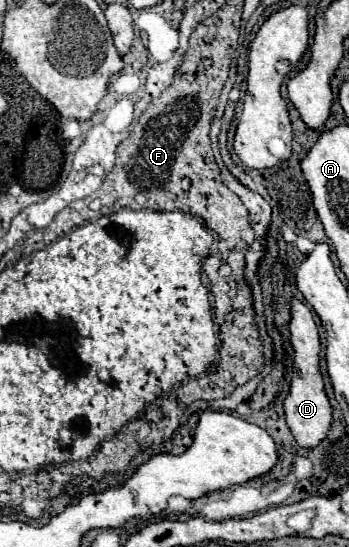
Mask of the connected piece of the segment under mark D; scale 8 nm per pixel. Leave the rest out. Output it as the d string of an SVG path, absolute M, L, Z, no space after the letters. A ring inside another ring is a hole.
M292 299L290 333L292 333L292 347L296 351L296 357L294 357L294 375L292 375L290 395L284 401L286 423L288 423L296 443L304 449L312 449L326 437L326 433L332 425L332 407L326 397L324 381L322 381L322 373L320 373L320 349L322 349L320 335L318 335L312 311L298 299Z

